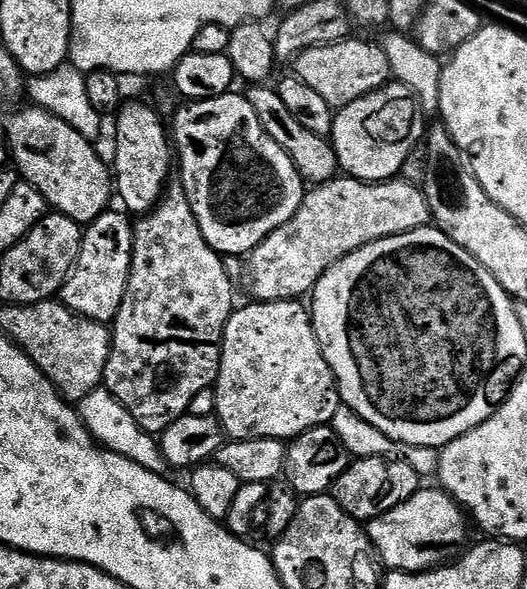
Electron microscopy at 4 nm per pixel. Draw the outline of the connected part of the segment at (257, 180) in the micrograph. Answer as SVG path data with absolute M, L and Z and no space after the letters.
M230 92L223 96L215 96L207 100L192 100L184 103L185 107L178 109L172 115L171 121L171 142L175 147L175 162L181 165L181 175L179 181L185 190L187 200L191 204L191 208L195 212L195 220L199 224L199 228L203 232L203 236L207 240L207 244L219 255L236 255L248 256L249 253L263 240L267 240L267 236L271 236L271 232L275 232L275 228L279 228L283 224L287 224L287 220L291 220L291 216L295 216L295 212L300 208L301 201L307 193L307 183L305 179L299 176L299 172L295 168L295 164L291 160L291 156L287 156L287 152L283 152L283 148L279 148L279 144L275 144L275 140L271 140L271 136L267 136L267 132L263 128L263 124L259 124L259 115L255 113L255 108L251 108L248 97L244 93Z

